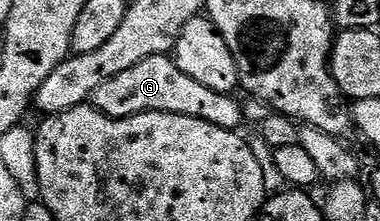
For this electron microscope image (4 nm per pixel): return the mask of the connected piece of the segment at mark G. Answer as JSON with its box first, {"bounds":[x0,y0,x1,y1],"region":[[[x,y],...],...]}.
{"bounds":[92,54,242,131],"region":[[[161,54],[140,60],[140,64],[135,64],[125,72],[120,72],[120,76],[112,76],[112,80],[100,84],[100,88],[96,88],[92,104],[109,118],[127,118],[144,112],[168,112],[192,116],[216,128],[237,131],[242,122],[242,106],[236,99],[234,94],[212,92],[212,88],[191,80],[186,73],[180,72],[180,68],[176,68],[173,57]]]}

